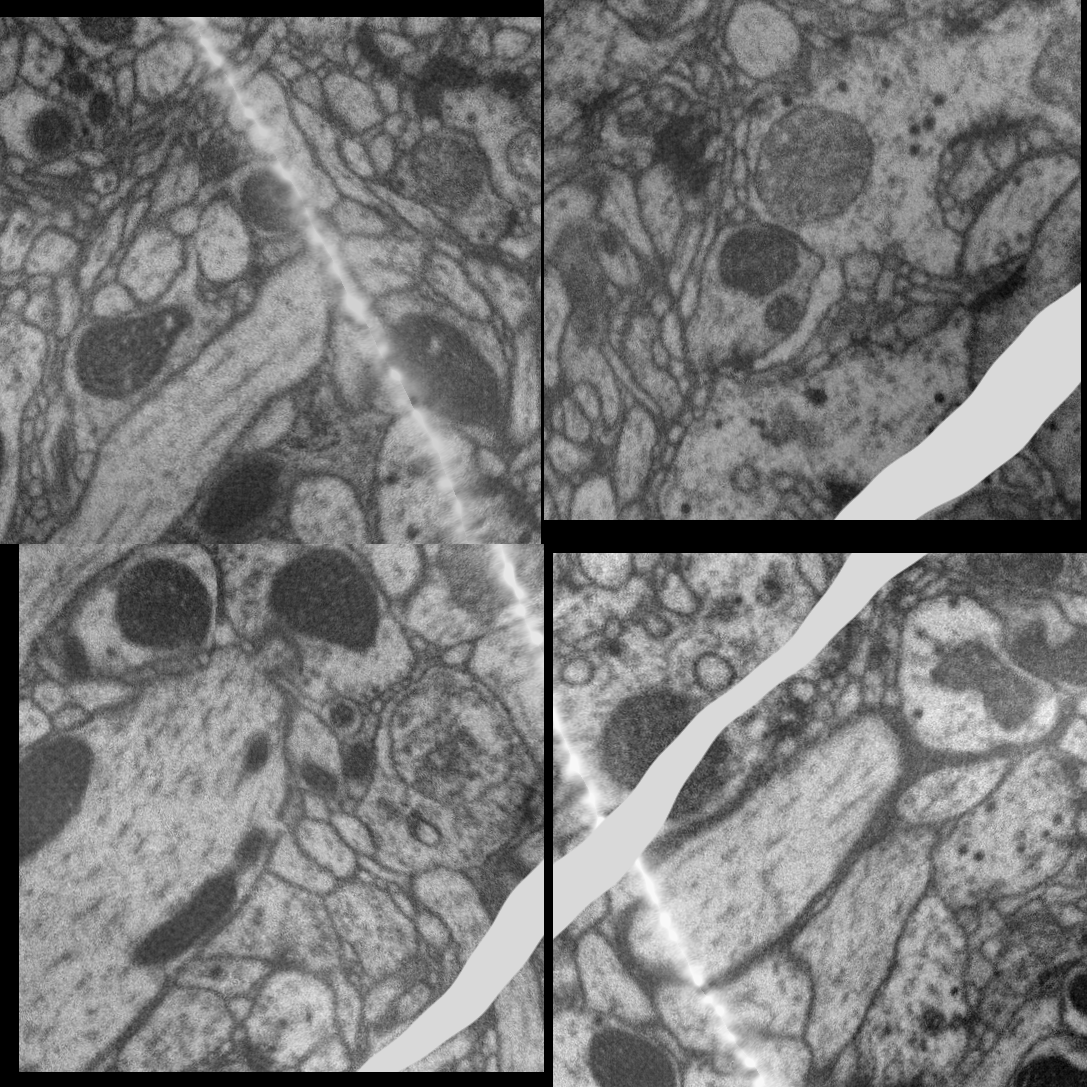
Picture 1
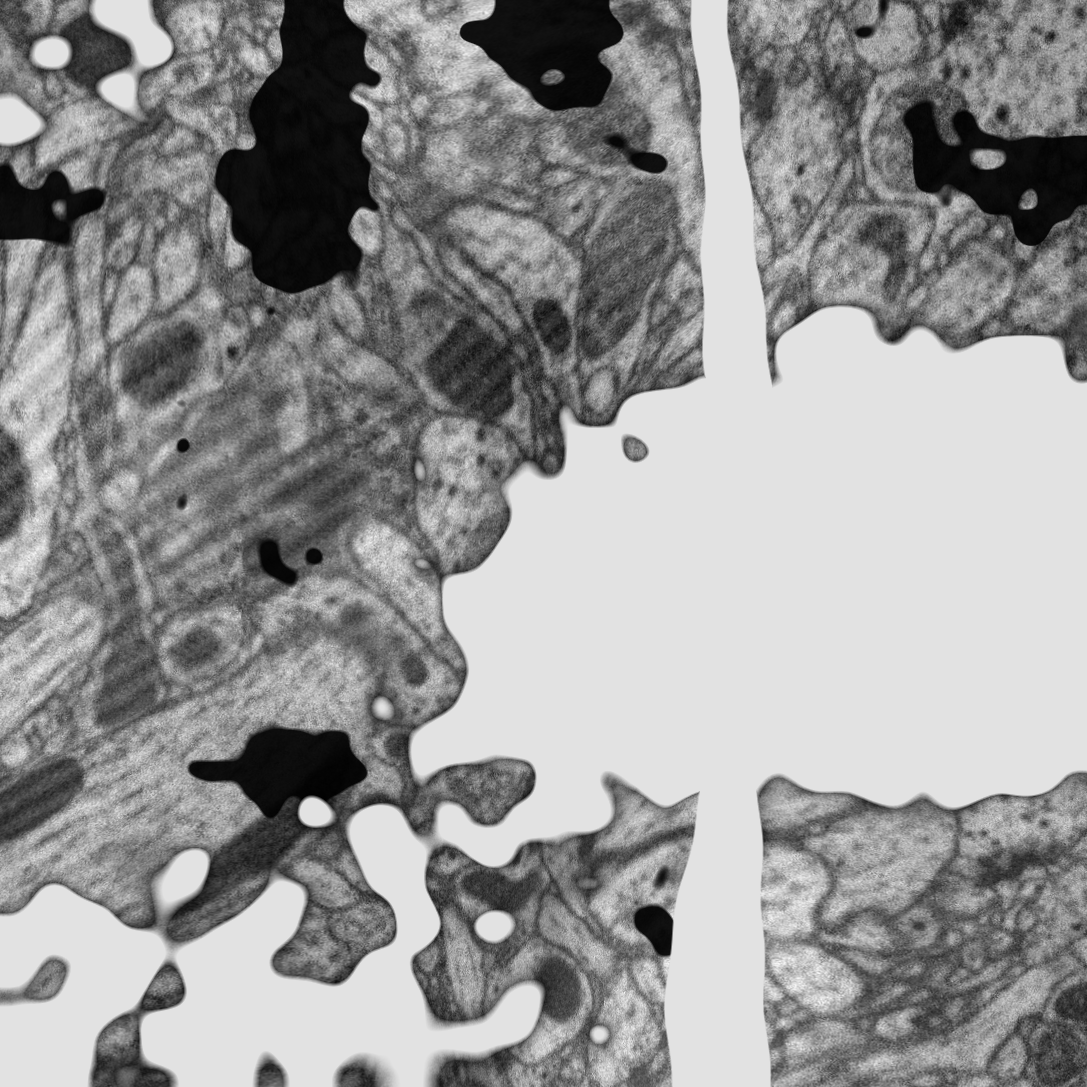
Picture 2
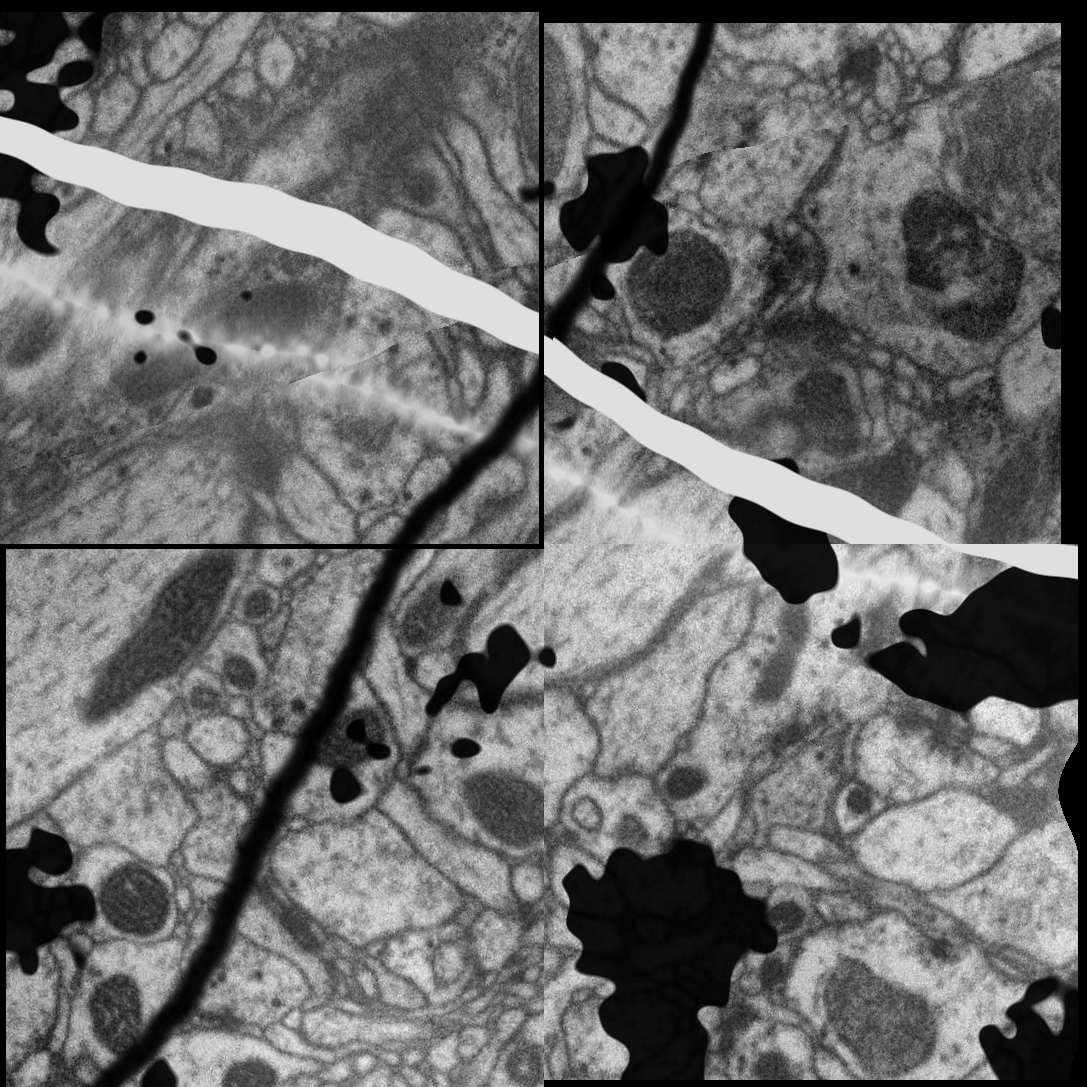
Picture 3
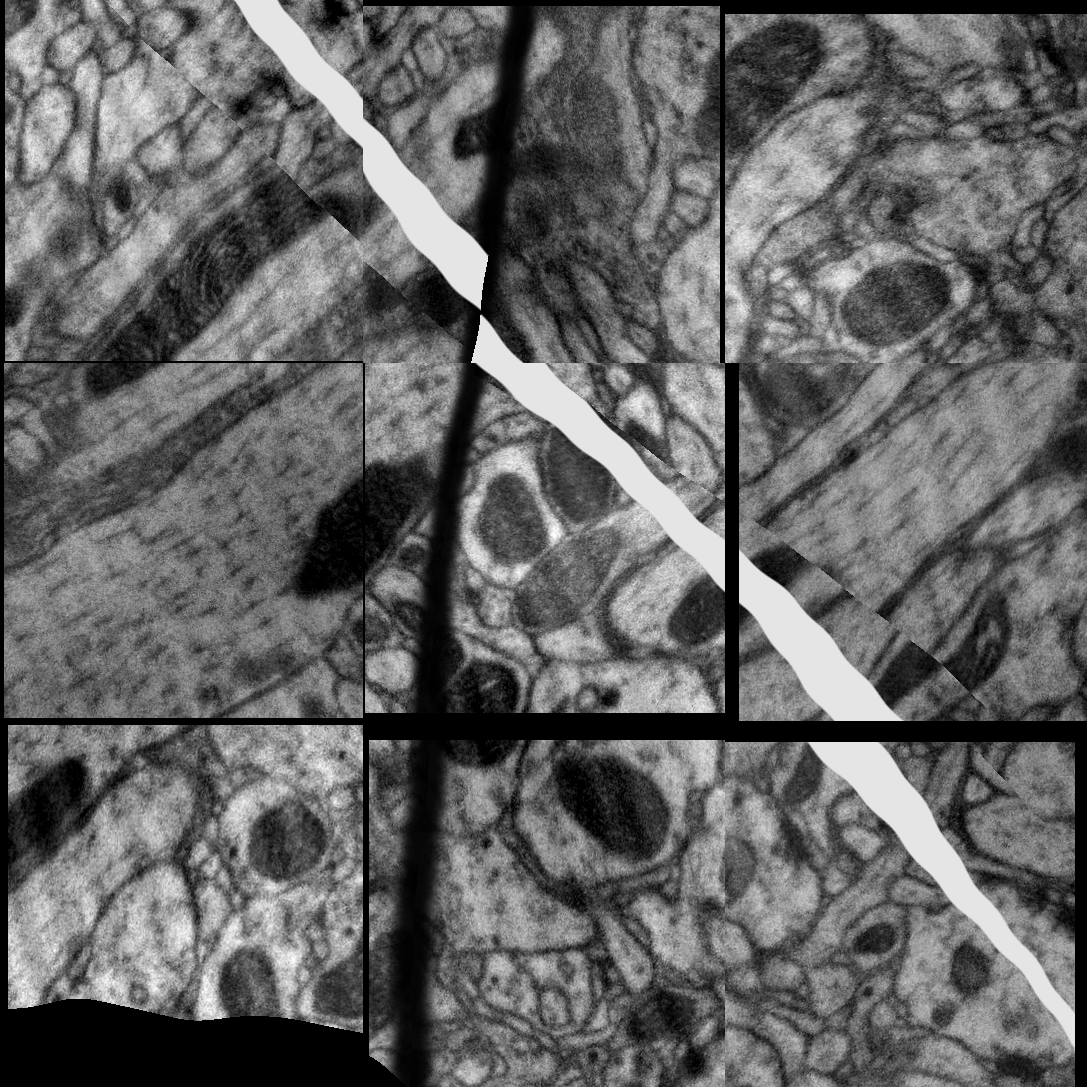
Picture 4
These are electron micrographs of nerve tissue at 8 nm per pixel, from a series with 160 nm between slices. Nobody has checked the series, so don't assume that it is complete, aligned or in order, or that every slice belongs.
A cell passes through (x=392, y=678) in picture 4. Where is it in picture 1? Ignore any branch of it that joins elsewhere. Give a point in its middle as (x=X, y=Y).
(x=320, y=843)

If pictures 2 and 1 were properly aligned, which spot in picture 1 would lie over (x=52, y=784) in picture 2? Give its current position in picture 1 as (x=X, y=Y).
(x=65, y=759)

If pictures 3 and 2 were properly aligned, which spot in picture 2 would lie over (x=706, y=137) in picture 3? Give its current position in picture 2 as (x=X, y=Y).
(x=881, y=280)

